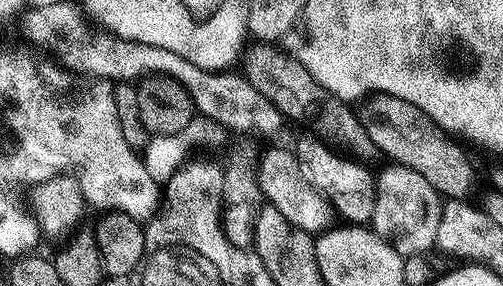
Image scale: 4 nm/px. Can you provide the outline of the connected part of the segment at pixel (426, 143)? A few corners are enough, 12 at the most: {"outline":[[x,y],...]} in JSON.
{"outline":[[377,94],[374,147],[446,199],[473,190],[466,147],[418,106]]}

